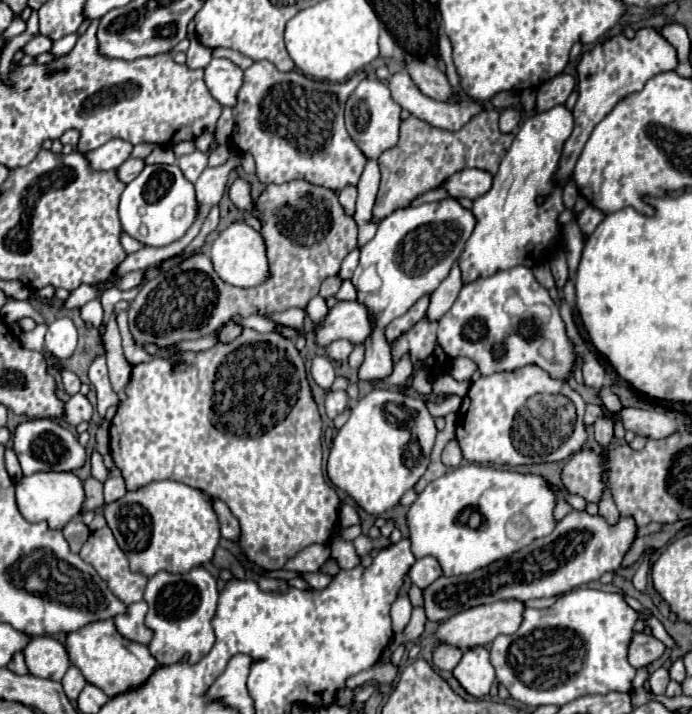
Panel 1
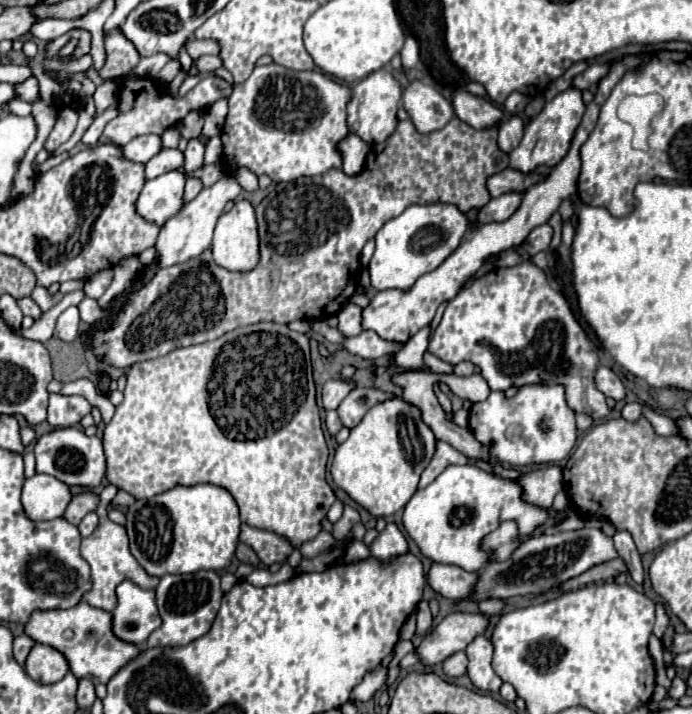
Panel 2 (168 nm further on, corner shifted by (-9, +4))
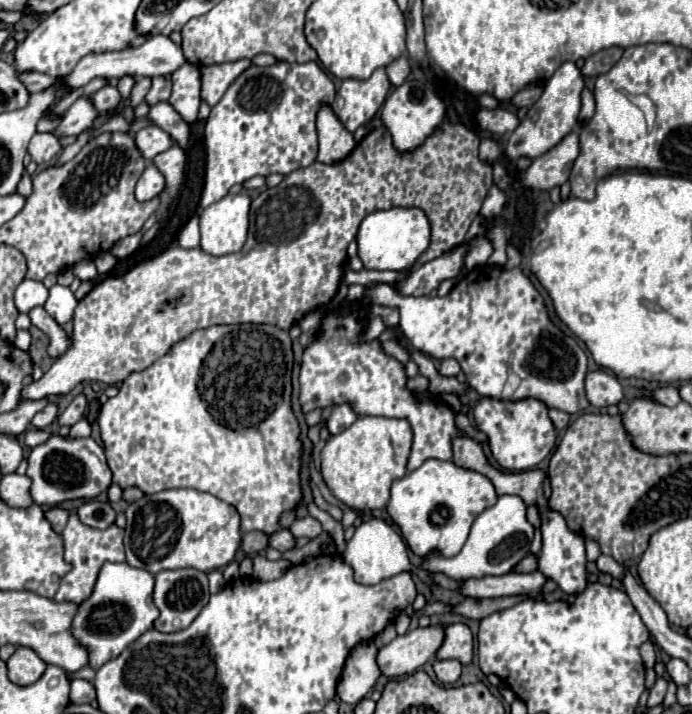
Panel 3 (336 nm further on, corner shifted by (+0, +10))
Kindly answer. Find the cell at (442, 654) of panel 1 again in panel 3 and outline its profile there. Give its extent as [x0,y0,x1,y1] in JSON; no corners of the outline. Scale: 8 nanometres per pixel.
[434,660,462,684]

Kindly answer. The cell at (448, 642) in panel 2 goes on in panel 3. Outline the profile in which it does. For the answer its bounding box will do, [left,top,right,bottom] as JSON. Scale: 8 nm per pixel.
[376,626,444,678]

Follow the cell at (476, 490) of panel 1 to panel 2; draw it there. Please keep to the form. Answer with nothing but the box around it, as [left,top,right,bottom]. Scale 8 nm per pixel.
[403,464,549,572]

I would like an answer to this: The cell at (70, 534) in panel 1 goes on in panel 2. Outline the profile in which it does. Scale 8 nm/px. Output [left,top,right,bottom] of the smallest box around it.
[79,512,99,538]

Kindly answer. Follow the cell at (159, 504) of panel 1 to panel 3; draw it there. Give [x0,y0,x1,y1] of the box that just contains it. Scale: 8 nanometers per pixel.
[126,488,242,574]

